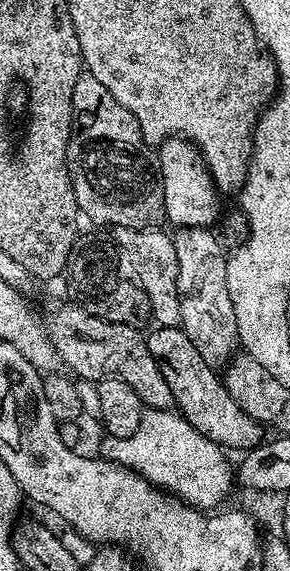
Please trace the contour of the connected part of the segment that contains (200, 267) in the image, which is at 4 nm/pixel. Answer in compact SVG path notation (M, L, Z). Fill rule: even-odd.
M182 227L172 232L175 245L175 261L179 261L179 277L177 278L177 296L181 310L182 331L191 337L191 345L199 349L199 357L207 361L214 369L221 369L233 358L239 347L237 338L237 322L235 321L235 305L231 305L231 293L227 293L227 251L221 248L219 240L208 227Z

